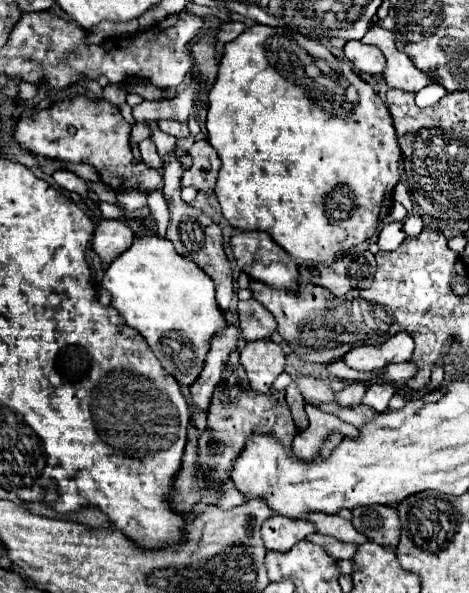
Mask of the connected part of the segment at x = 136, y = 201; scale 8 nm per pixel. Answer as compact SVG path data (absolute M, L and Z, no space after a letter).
M138 190L120 192L120 204L124 206L124 210L138 210L138 208L146 206L146 194L138 192Z

